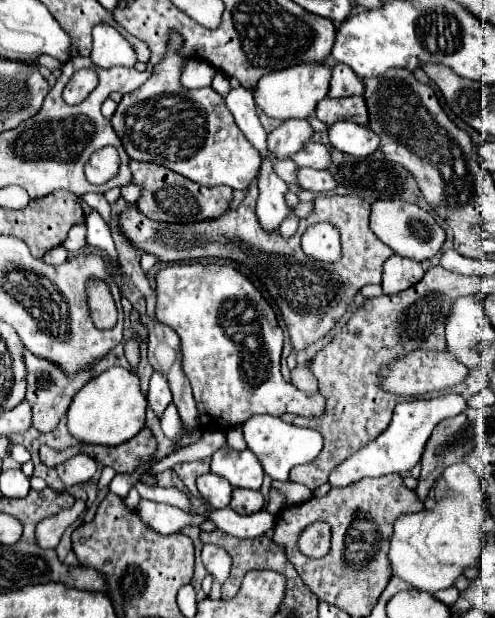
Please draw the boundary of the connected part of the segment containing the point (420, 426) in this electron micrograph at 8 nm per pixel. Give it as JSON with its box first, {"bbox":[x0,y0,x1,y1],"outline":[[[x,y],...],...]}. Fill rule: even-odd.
{"bbox":[330,393,468,487],"outline":[[[456,393],[436,397],[436,399],[414,399],[414,401],[398,403],[394,407],[392,423],[388,425],[388,429],[376,441],[372,441],[368,447],[362,447],[350,459],[346,459],[340,465],[340,469],[334,469],[330,473],[330,485],[332,487],[346,487],[346,485],[356,483],[358,479],[364,479],[364,477],[380,477],[380,475],[388,475],[388,473],[410,471],[420,461],[424,445],[426,445],[432,429],[442,419],[454,417],[466,407],[468,407],[466,399],[462,395],[456,395]]]}

